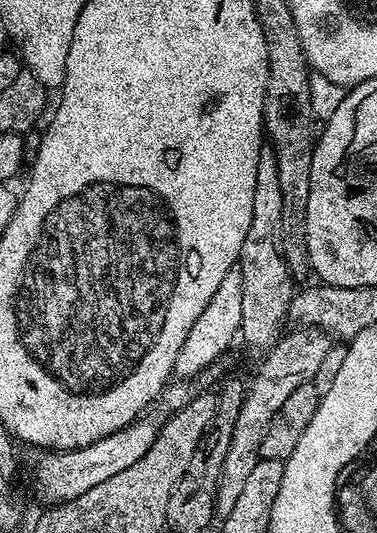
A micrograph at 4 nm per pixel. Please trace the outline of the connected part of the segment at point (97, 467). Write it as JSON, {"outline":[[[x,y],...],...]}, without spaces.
{"outline":[[[142,415],[128,428],[87,448],[77,448],[74,452],[46,451],[42,455],[45,457],[38,462],[37,469],[33,472],[34,478],[37,479],[37,492],[46,500],[46,505],[67,504],[84,492],[99,486],[99,482],[107,482],[107,478],[115,478],[129,466],[135,466],[135,462],[139,462],[151,450],[163,425],[160,419],[157,421],[155,417],[149,415]]]}

